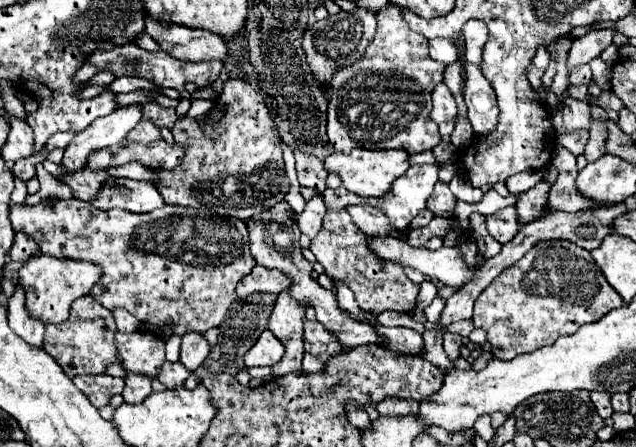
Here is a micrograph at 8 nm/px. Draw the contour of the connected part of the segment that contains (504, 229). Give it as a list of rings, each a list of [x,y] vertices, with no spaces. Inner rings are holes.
[[[497,215],[487,217],[487,229],[489,229],[491,237],[499,243],[509,243],[513,239],[513,235],[517,235],[517,227],[519,227],[517,223],[505,223]]]

